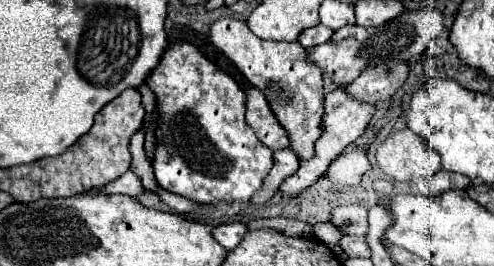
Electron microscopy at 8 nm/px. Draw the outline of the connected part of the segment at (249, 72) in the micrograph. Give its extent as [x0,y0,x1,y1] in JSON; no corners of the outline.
[210,17,324,159]

